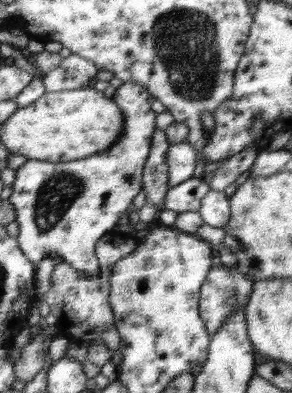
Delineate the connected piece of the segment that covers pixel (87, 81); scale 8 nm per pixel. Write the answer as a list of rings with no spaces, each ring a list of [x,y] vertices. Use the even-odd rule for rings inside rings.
[[[72,53],[63,58],[53,71],[42,75],[41,78],[47,92],[58,92],[92,87],[99,70],[101,69],[94,61]]]

